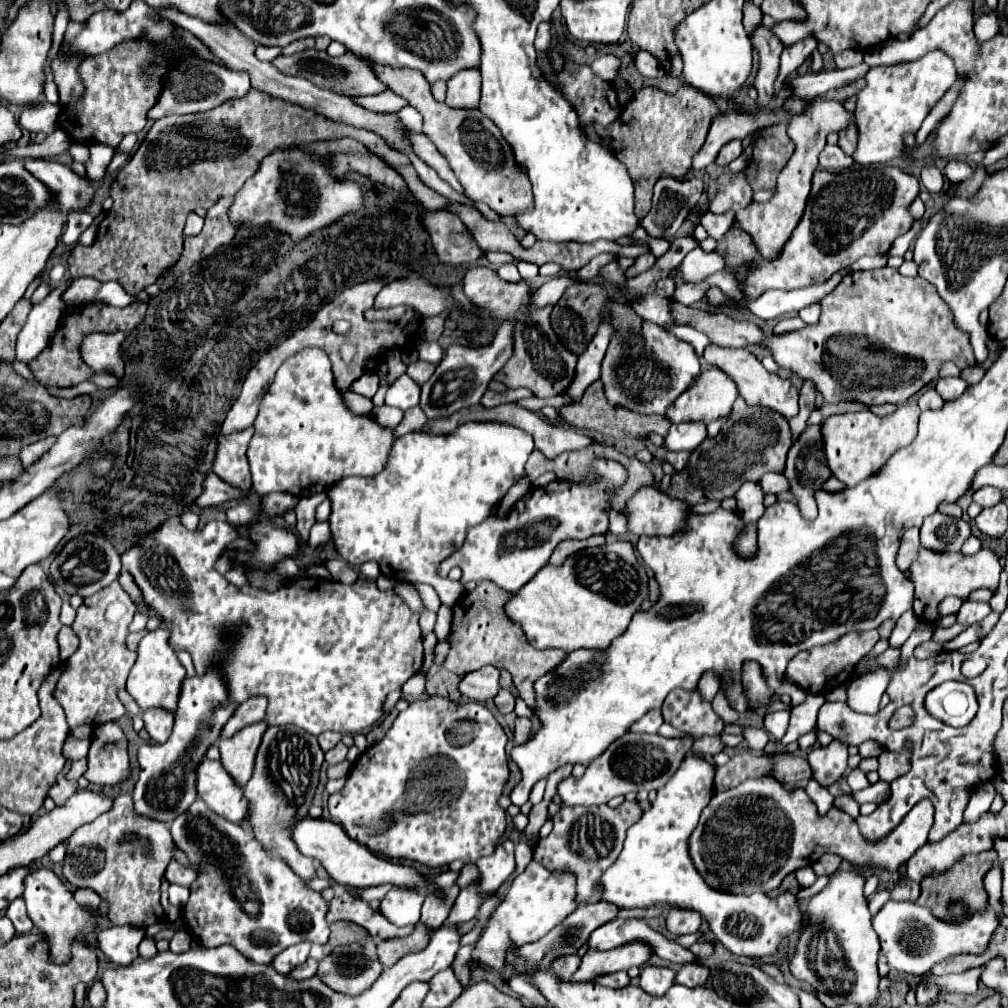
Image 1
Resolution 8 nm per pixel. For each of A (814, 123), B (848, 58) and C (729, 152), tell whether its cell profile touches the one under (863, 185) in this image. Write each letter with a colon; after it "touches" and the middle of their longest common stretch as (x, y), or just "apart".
A: touches (792, 231)
B: apart
C: apart

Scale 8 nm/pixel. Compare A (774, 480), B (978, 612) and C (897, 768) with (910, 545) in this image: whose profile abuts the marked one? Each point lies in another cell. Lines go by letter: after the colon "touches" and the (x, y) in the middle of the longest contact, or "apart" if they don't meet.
A: apart
B: apart
C: apart

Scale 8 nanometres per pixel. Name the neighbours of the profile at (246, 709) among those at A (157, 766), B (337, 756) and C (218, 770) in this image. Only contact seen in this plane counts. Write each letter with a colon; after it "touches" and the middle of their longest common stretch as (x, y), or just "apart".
A: touches (227, 721)
B: apart
C: apart

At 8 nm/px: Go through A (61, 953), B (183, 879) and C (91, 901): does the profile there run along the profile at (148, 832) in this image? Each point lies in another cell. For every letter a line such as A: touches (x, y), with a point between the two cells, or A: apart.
A: touches (67, 884)
B: touches (167, 866)
C: touches (90, 889)

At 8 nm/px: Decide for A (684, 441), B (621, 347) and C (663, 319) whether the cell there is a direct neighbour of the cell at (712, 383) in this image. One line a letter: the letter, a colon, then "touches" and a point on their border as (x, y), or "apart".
A: touches (689, 421)
B: touches (683, 392)
C: apart

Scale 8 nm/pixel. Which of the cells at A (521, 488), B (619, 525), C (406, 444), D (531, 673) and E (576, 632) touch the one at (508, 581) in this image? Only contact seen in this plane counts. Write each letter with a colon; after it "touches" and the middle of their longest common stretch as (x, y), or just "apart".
A: touches (515, 503)
B: touches (608, 519)
C: touches (459, 547)
D: touches (496, 585)
E: touches (531, 578)

